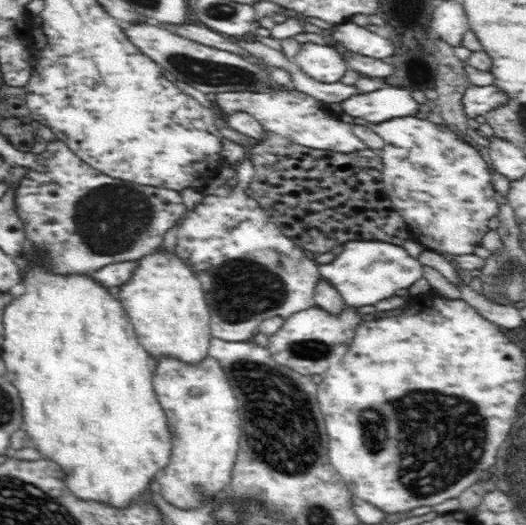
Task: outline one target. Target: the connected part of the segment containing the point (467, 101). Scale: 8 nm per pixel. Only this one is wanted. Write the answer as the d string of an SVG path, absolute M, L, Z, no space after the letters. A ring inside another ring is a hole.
M471 85L462 96L462 107L466 117L481 120L490 110L506 104L508 95L496 85Z

